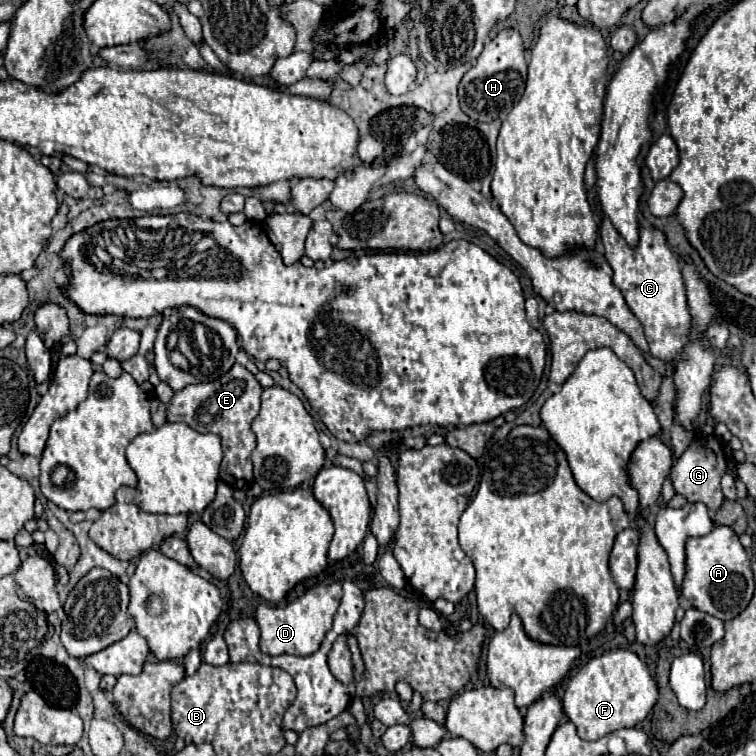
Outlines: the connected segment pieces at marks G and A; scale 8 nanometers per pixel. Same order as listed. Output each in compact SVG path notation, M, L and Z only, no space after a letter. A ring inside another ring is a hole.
M699 436L675 462L671 470L671 484L675 488L675 494L681 494L687 498L687 502L703 502L711 514L719 510L723 504L723 494L719 480L725 472L725 462L723 462L723 452L721 444L713 436Z
M715 526L707 536L687 540L687 576L681 596L689 600L691 606L719 620L731 620L747 608L753 596L751 562L739 536L729 526Z

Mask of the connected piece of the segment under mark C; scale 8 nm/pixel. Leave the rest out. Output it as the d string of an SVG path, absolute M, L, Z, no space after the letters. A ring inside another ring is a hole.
M607 216L601 220L601 242L605 258L613 268L613 284L621 290L627 306L643 324L649 350L661 360L675 360L679 350L689 342L691 316L685 298L685 284L679 270L679 260L667 246L665 234L655 226L639 228L637 246L629 246L613 228Z

